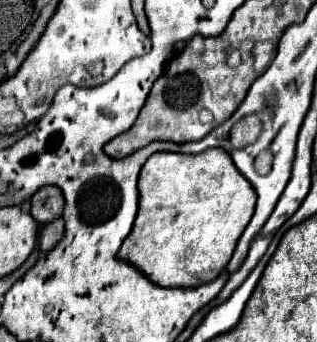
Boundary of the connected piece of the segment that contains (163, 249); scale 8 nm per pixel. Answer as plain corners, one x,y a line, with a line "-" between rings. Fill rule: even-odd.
208,149
200,155
156,153
148,157
140,171
138,191
138,217
128,239
122,243
118,257
136,265
148,275
148,279
164,287
198,287
216,279
232,259
236,243
248,227
256,205
254,187
240,175
240,171
236,171
236,167
232,167
228,153
220,149

